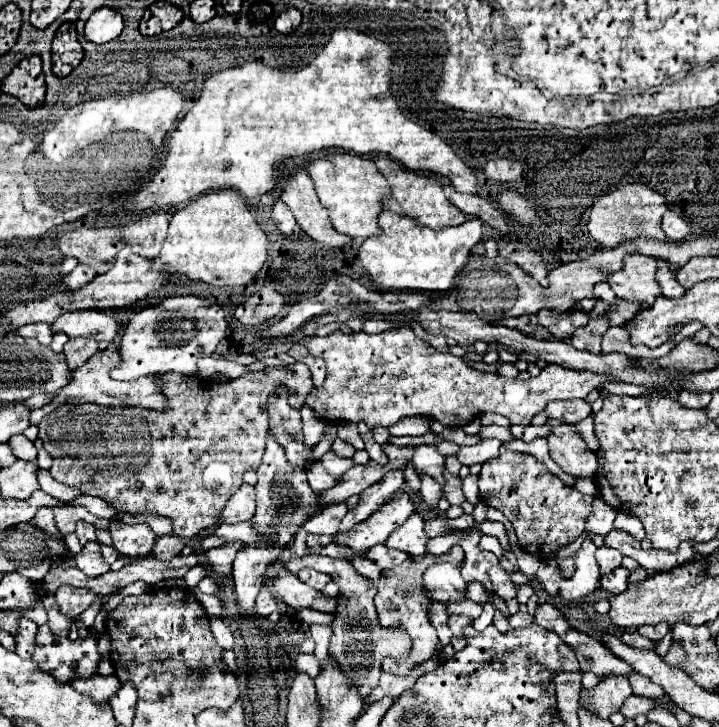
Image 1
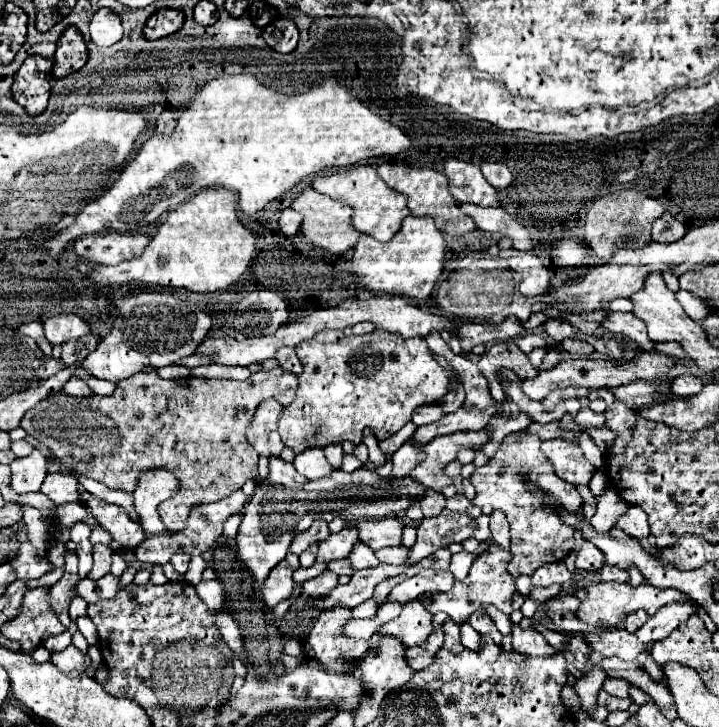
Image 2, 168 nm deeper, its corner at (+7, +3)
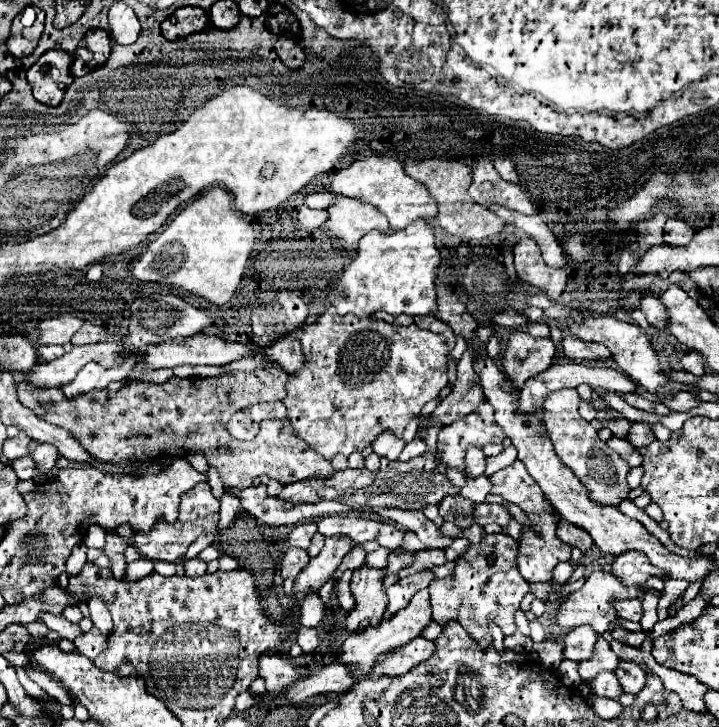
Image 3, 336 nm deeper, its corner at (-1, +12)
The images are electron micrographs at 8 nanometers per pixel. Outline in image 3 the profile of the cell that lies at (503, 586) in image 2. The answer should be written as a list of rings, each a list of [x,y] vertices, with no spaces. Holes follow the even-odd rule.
[[[487,534],[479,544],[471,544],[469,550],[455,560],[451,576],[429,584],[433,622],[447,626],[447,622],[457,620],[481,650],[489,650],[493,644],[487,622],[497,624],[505,636],[511,636],[513,630],[517,630],[515,612],[519,610],[519,602],[529,592],[529,584],[517,568],[517,546],[509,534]]]

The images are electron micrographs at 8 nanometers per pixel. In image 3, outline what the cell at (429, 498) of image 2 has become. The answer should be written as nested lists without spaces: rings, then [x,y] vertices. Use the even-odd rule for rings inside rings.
[[[449,496],[447,500],[443,500],[443,504],[439,504],[439,514],[445,522],[453,522],[459,528],[469,528],[473,526],[473,508],[473,502],[461,496]]]

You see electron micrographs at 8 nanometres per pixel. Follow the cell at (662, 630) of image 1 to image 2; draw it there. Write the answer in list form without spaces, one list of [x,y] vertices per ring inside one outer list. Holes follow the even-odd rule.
[[[637,611],[637,613],[631,613],[629,617],[627,617],[627,621],[625,621],[625,629],[629,631],[629,633],[635,633],[635,629],[639,629],[639,625],[643,625],[643,621],[647,621],[647,613],[643,613],[643,611]]]

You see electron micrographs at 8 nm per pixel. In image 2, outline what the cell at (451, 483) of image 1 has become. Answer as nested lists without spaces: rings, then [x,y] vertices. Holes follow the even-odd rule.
[[[451,461],[451,463],[445,467],[445,473],[451,477],[453,485],[457,487],[457,493],[463,493],[463,485],[461,485],[461,463],[459,463],[459,461]]]

